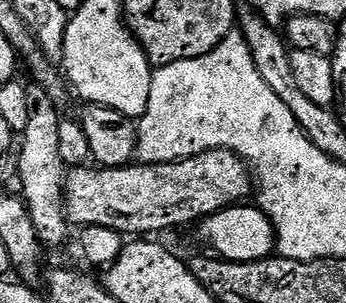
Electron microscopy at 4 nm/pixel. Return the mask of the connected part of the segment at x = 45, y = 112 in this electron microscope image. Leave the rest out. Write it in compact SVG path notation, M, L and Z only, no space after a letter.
M36 85L26 86L27 93L27 129L23 132L22 141L19 143L19 151L21 147L21 160L17 163L17 171L21 174L21 191L20 194L25 200L25 206L31 213L31 221L35 225L35 233L41 238L42 244L46 248L57 247L69 235L71 224L65 217L65 204L63 202L63 184L67 174L67 168L61 162L59 157L59 125L62 116L57 115L58 108L55 106L53 98Z

